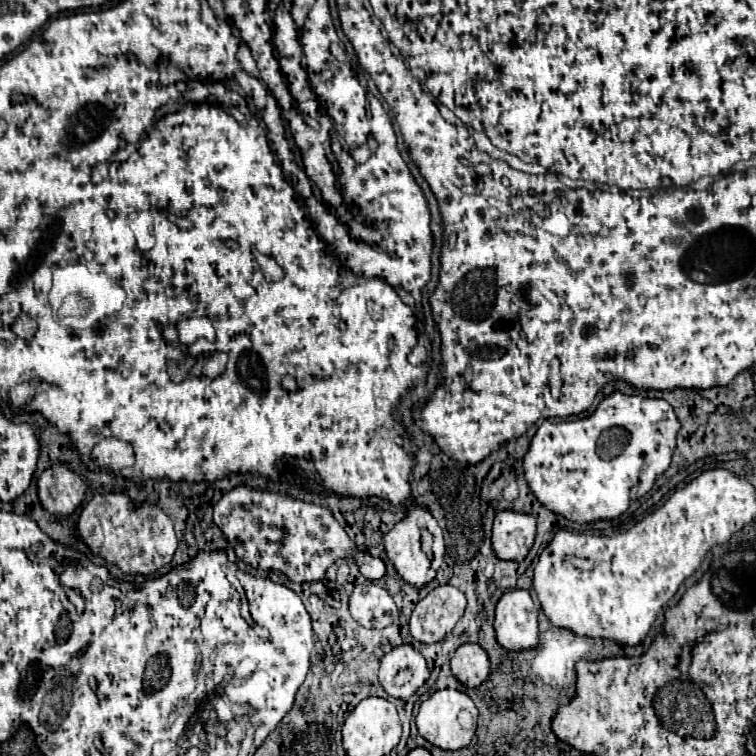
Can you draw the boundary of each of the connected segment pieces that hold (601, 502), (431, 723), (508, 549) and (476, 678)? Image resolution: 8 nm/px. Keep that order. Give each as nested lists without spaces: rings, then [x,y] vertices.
[[[613,392],[599,402],[597,410],[591,416],[583,420],[569,420],[557,424],[545,420],[533,436],[529,450],[523,458],[525,480],[545,508],[565,516],[567,520],[585,524],[617,518],[629,508],[633,500],[647,494],[655,484],[657,476],[661,476],[669,468],[679,428],[681,422],[667,400]]]
[[[445,688],[445,690],[433,692],[421,704],[421,708],[417,712],[417,728],[419,728],[419,734],[427,742],[431,742],[433,746],[439,746],[443,750],[459,750],[459,748],[465,748],[471,742],[471,738],[475,734],[477,714],[479,712],[475,708],[473,700],[465,692]]]
[[[515,510],[497,512],[491,540],[497,558],[521,562],[529,554],[535,540],[535,518]]]
[[[461,644],[451,658],[453,676],[469,688],[485,682],[489,676],[489,668],[489,656],[479,644]]]

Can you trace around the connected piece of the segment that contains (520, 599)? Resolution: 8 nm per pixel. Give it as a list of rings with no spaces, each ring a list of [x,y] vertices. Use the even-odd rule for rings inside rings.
[[[527,590],[505,592],[495,608],[497,640],[507,650],[525,650],[539,644],[537,608]]]

